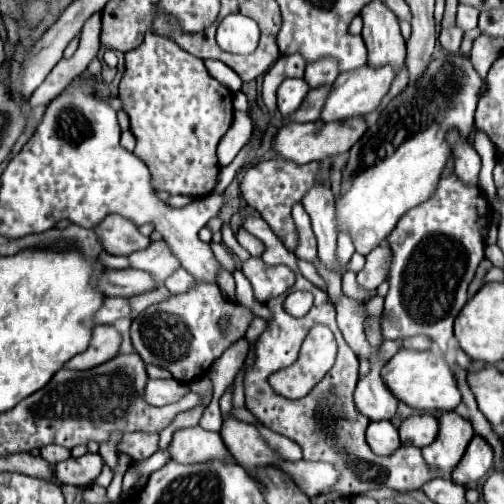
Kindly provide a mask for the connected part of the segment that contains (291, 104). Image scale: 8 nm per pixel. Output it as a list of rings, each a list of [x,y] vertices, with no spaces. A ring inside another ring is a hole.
[[[288,78],[278,88],[278,110],[282,118],[288,118],[288,114],[294,114],[300,108],[300,102],[310,92],[310,86],[302,78]]]

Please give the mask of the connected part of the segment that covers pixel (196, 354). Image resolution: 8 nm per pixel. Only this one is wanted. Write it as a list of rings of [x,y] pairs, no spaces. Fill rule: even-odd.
[[[200,284],[184,294],[174,294],[164,302],[148,306],[140,316],[132,320],[130,338],[134,350],[142,356],[146,364],[154,364],[172,372],[172,376],[184,384],[190,384],[194,378],[208,372],[210,364],[236,340],[246,334],[246,328],[256,316],[242,304],[228,304],[216,284]],[[176,316],[176,318],[164,318]],[[220,316],[230,316],[226,334],[220,334],[218,320]]]

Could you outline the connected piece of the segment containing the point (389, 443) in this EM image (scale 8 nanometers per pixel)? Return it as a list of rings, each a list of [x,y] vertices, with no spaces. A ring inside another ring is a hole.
[[[370,422],[366,430],[366,442],[376,456],[388,456],[400,448],[398,430],[388,422]]]

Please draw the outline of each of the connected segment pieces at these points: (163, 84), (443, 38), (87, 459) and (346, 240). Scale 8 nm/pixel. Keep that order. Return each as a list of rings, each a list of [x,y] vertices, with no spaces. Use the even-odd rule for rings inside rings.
[[[152,32],[146,34],[142,46],[124,54],[124,76],[118,90],[118,98],[122,100],[124,112],[130,116],[130,130],[136,138],[134,154],[150,168],[152,188],[190,198],[208,196],[214,190],[220,172],[216,146],[234,120],[234,94],[208,74],[204,60],[188,54],[186,50],[180,50],[174,40],[162,38]]]
[[[452,24],[452,26],[440,30],[438,40],[440,40],[440,46],[444,48],[444,52],[448,52],[448,54],[456,54],[456,52],[460,50],[462,36],[464,36],[464,32],[458,28],[458,24]]]
[[[84,454],[80,458],[68,458],[54,466],[56,478],[62,484],[88,486],[92,484],[104,468],[104,460],[100,454]]]
[[[340,230],[338,232],[338,260],[346,264],[352,254],[354,254],[354,244],[350,240],[350,234],[346,230]]]

